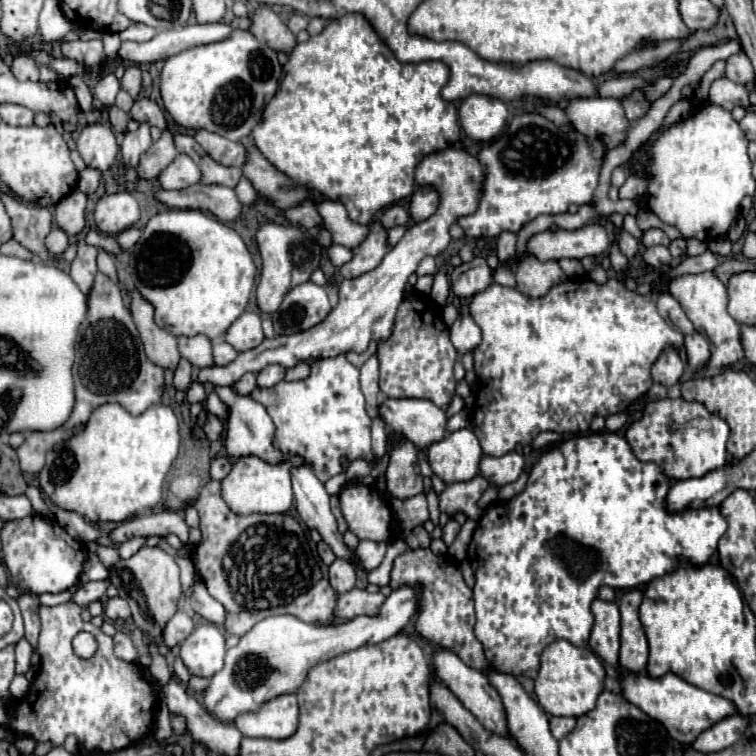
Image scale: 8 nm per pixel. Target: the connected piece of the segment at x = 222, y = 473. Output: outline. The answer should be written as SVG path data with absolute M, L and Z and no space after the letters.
M218 457L218 459L214 459L214 461L212 461L210 477L212 477L212 479L222 481L222 479L230 473L230 469L232 469L232 461L230 461L230 457Z

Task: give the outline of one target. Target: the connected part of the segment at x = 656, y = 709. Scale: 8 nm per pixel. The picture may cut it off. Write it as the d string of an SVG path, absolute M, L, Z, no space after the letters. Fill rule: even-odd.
M630 673L626 677L620 677L618 681L622 687L620 693L628 703L640 707L646 715L660 721L666 727L666 731L670 733L670 737L674 737L676 741L686 743L686 745L690 745L710 725L736 713L736 707L728 699L706 693L706 691L686 683L676 673L666 673L662 677L652 677L648 673L646 675Z

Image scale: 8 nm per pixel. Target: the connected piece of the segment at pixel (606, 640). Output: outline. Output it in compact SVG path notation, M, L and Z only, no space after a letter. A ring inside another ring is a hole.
M596 599L592 603L594 613L594 627L590 635L592 651L608 665L618 663L618 649L620 649L620 611L616 603Z

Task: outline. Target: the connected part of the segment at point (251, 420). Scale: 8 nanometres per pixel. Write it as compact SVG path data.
M216 387L216 393L232 409L230 417L228 417L228 435L226 435L226 449L228 449L230 457L238 459L244 455L256 455L256 457L268 459L270 463L276 463L276 459L284 459L284 453L280 453L272 443L274 441L274 423L260 403L256 403L250 395L246 395L246 397L236 395L232 391L232 387Z

